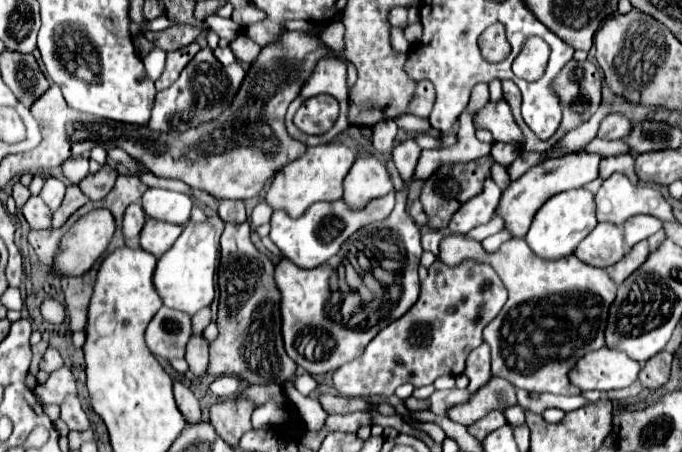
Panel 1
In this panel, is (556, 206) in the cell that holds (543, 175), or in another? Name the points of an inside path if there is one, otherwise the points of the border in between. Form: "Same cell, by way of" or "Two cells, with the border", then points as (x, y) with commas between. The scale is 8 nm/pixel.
Two cells, with the border (525, 238), (533, 219), (536, 217), (537, 211), (551, 197), (571, 189), (584, 188)

